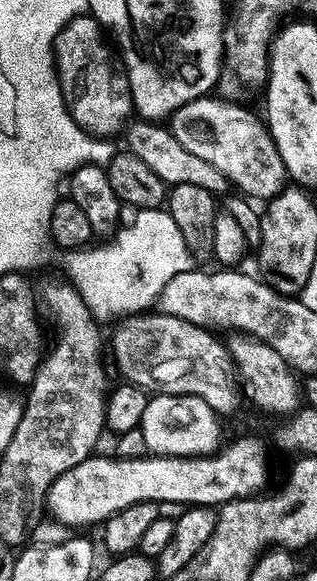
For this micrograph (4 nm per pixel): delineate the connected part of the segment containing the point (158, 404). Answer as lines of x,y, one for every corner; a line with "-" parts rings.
154,394
147,402
145,414
140,423
140,431
145,437
147,450
157,457
196,458
214,454
221,446
221,425
215,412
203,398
196,395

